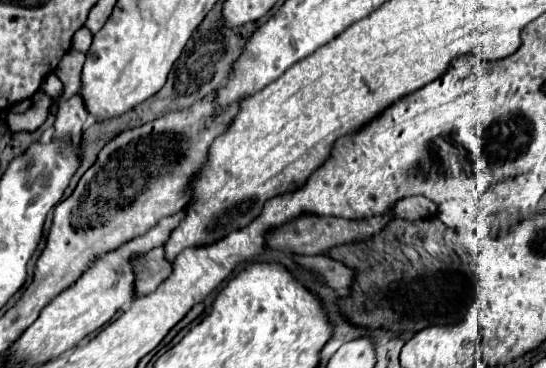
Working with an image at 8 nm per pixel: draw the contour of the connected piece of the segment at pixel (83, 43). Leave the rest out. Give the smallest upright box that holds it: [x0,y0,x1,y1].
[73,26,93,52]

